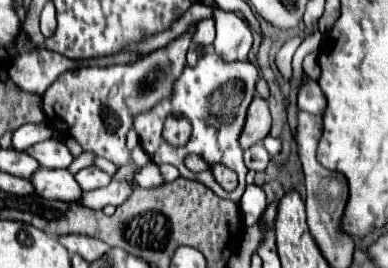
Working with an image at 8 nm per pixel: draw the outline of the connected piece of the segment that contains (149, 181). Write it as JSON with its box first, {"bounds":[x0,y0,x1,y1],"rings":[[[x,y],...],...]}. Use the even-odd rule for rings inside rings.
{"bounds":[134,162,164,188],"rings":[[[148,162],[146,166],[138,168],[134,180],[136,180],[136,184],[142,186],[142,188],[154,188],[154,186],[162,186],[162,184],[164,184],[164,178],[162,178],[162,174],[160,174],[160,168],[158,168],[158,164],[154,164],[154,162]]]}

